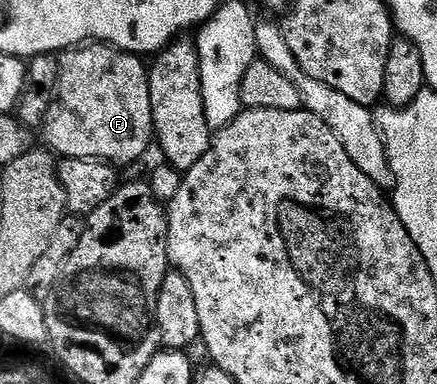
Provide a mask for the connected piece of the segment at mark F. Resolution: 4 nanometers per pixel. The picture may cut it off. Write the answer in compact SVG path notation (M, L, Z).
M98 41L68 50L60 58L55 101L41 128L41 134L47 138L46 146L65 159L98 159L112 165L137 162L146 153L147 146L152 146L155 129L149 101L148 70L148 64L140 56Z

